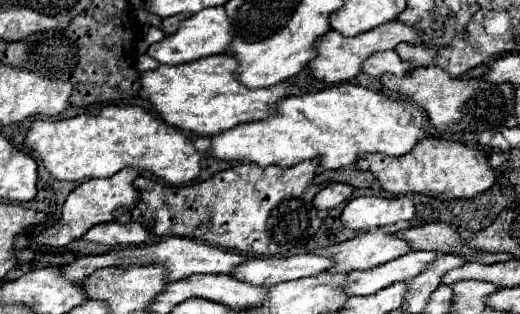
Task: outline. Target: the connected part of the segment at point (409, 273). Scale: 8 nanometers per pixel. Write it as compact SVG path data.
M410 252L370 270L354 270L346 282L346 294L368 296L398 280L410 280L426 270L426 266L430 266L438 256L438 252Z

